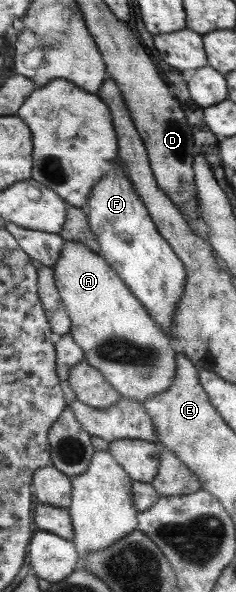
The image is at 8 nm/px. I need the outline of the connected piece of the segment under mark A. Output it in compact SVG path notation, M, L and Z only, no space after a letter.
M65 241L53 268L62 303L73 323L69 334L83 349L84 363L96 367L129 400L142 403L172 385L178 348L151 320L142 301L127 288L107 259L85 244Z

